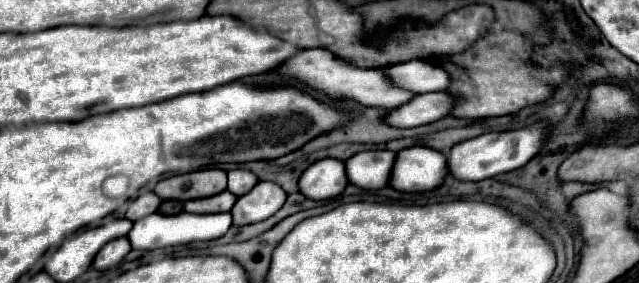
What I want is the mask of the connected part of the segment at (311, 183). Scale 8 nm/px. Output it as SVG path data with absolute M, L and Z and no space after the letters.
M321 159L305 169L299 179L299 189L305 197L321 201L333 199L345 191L349 185L345 163L339 159Z

